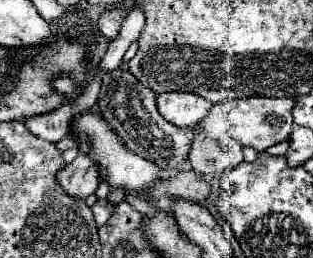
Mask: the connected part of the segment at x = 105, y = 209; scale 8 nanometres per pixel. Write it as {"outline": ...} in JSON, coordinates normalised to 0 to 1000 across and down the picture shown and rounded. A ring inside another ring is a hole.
{"outline":[[[339,771],[313,775],[291,802],[300,849],[313,880],[323,880],[342,864],[361,826],[364,806],[367,798],[348,787]]]}

